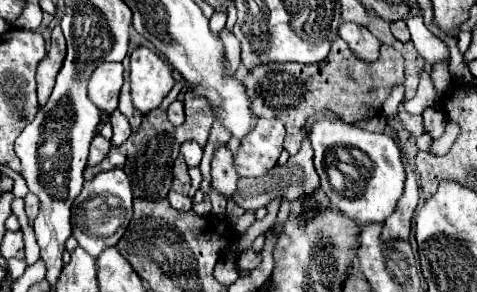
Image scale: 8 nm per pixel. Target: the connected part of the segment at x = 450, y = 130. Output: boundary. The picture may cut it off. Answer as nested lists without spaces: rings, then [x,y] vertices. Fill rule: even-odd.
[[[448,123],[448,125],[446,125],[444,135],[442,135],[440,139],[436,139],[436,141],[434,141],[434,145],[432,145],[430,153],[434,153],[434,155],[444,155],[444,153],[448,153],[448,149],[452,147],[452,143],[454,143],[454,139],[456,139],[456,133],[458,133],[458,131],[460,131],[460,127],[458,127],[456,123]]]

